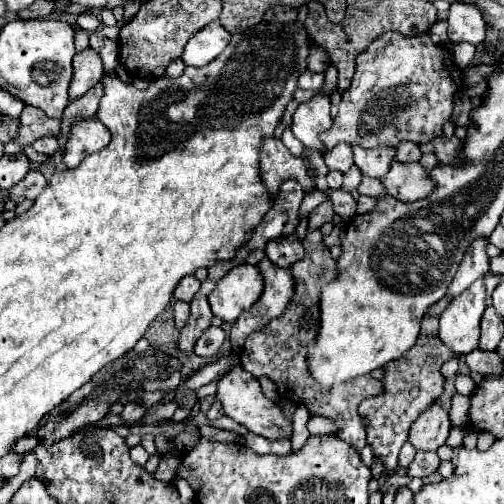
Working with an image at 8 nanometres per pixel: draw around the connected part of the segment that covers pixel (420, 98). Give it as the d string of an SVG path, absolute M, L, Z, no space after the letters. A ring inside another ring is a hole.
M387 31L379 35L371 45L357 57L355 75L347 91L343 91L343 99L339 103L339 113L333 119L333 129L327 133L329 143L325 149L333 149L337 143L361 145L361 147L379 147L389 145L397 147L401 141L427 143L437 133L443 133L443 123L451 117L453 95L459 89L457 83L459 71L455 71L451 53L445 47L439 47L431 41L429 33L417 37L401 37L401 33Z

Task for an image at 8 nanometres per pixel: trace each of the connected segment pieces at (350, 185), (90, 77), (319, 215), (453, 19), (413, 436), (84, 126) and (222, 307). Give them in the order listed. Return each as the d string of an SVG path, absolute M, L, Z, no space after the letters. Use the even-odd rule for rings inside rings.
M353 165L353 167L343 175L343 185L341 185L341 189L343 189L343 191L353 191L353 189L357 189L359 181L361 181L361 171Z
M85 49L73 57L73 79L69 85L69 101L83 97L93 85L99 83L103 63L97 51Z
M325 201L325 203L321 203L319 207L315 207L315 209L311 211L307 229L309 229L309 231L311 231L311 229L319 229L323 223L331 221L331 217L333 217L333 205L331 205L331 201Z
M457 1L449 9L449 41L451 43L471 43L479 45L485 39L485 21L477 5Z
M435 403L425 413L421 413L409 429L409 443L421 451L437 451L451 431L451 421L447 411Z
M83 119L73 125L69 141L65 145L65 165L71 169L79 165L87 155L101 151L111 141L109 129L99 119Z
M255 265L233 267L209 293L209 305L215 317L233 323L261 295L263 277Z

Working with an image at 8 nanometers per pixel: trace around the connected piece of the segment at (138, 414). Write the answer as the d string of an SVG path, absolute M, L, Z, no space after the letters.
M127 403L127 405L123 407L123 411L121 411L121 421L123 421L125 425L133 425L135 421L143 419L145 413L147 413L147 409L145 409L143 405L139 405L139 403Z

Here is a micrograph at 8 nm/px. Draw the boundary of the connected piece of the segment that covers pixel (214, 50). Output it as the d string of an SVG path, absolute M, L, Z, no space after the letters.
M213 21L213 25L207 25L197 33L197 37L191 37L185 45L185 51L181 55L183 63L187 67L203 67L211 63L231 41L231 35L221 27L219 21Z

